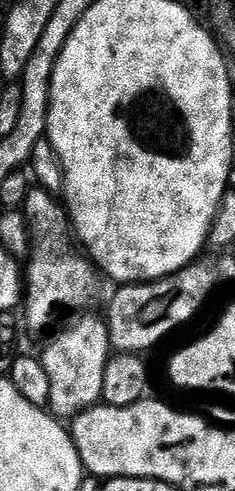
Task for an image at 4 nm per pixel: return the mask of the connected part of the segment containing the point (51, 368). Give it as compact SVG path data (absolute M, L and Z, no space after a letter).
M81 315L78 321L61 329L49 341L45 354L39 359L50 380L48 408L58 419L72 419L85 409L91 409L101 401L103 395L103 371L111 356L109 327L97 317Z

